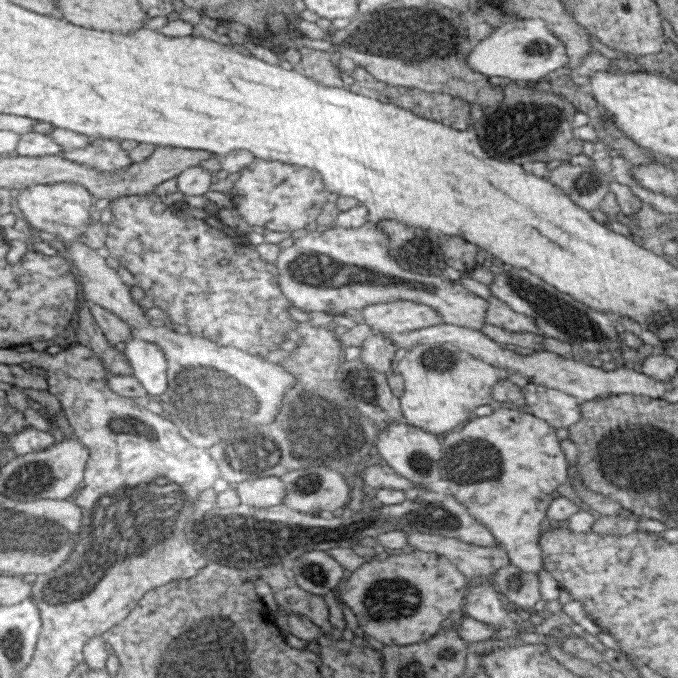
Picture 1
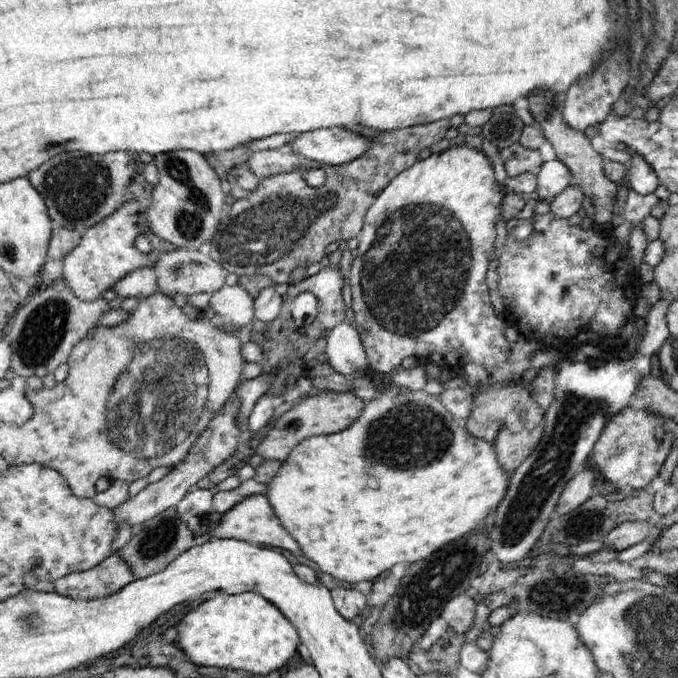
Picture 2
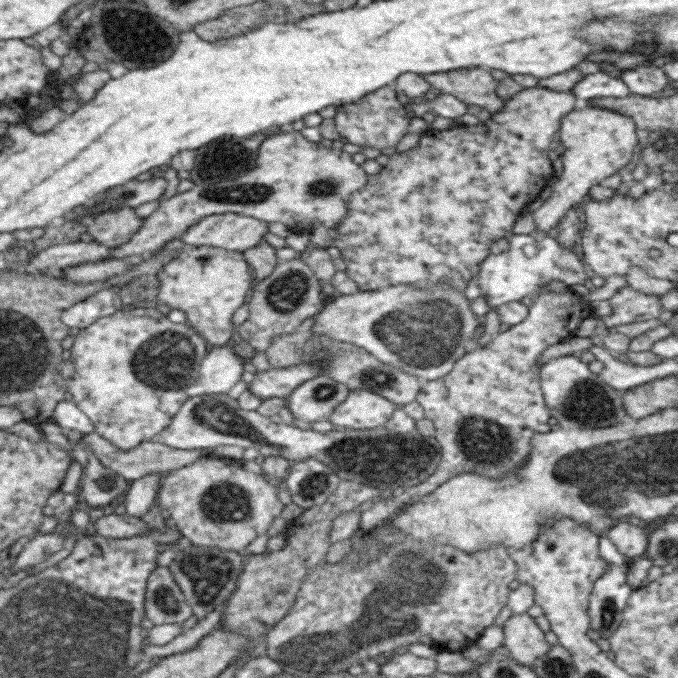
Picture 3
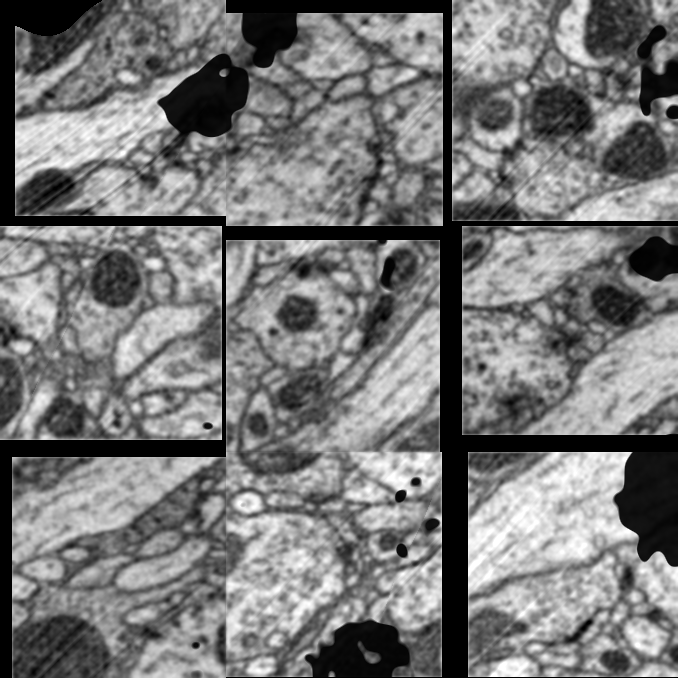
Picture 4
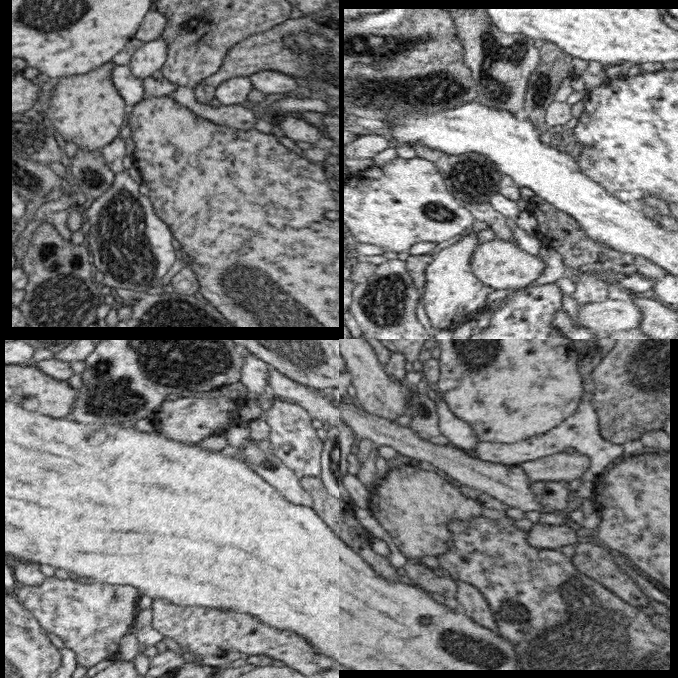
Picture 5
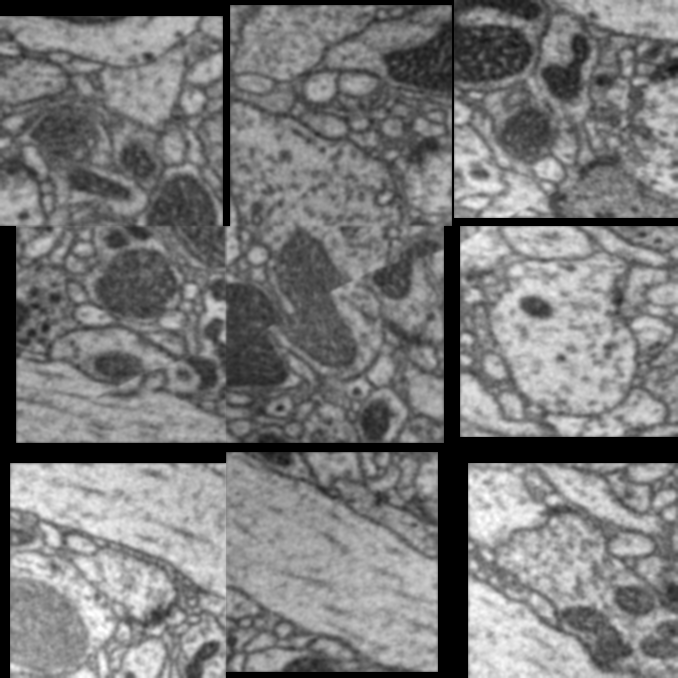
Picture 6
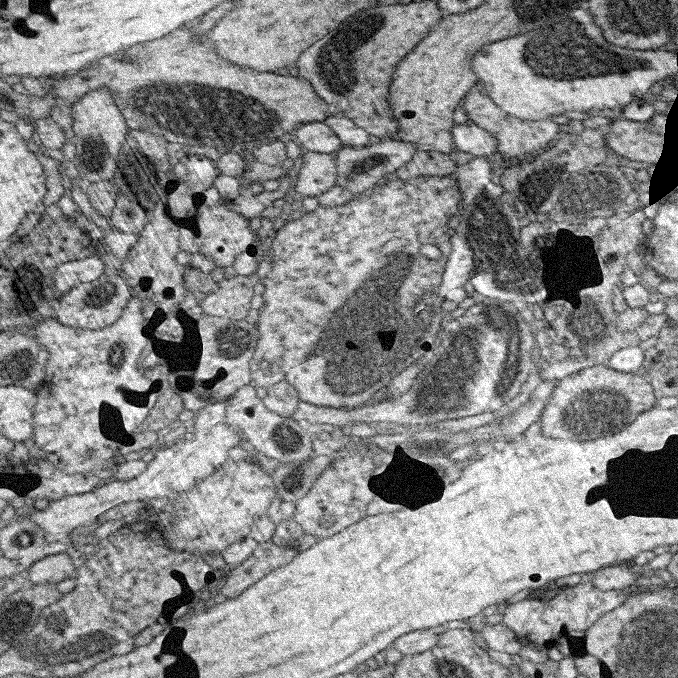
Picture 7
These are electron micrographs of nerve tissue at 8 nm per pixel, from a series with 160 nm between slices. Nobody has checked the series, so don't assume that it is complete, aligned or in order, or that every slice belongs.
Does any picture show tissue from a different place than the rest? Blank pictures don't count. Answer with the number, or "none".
2

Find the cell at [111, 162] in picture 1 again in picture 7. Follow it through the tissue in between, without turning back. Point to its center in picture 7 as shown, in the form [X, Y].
[336, 316]

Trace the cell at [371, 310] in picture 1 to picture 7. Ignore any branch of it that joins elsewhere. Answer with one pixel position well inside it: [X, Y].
[96, 305]

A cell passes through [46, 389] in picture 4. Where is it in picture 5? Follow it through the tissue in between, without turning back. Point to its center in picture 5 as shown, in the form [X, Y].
[459, 435]

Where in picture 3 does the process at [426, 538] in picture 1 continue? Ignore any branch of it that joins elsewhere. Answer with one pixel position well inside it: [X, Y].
[151, 457]

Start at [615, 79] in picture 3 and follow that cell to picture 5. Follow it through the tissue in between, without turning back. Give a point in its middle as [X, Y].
[133, 89]

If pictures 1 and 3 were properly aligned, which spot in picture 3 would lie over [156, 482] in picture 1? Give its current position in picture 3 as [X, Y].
[480, 410]

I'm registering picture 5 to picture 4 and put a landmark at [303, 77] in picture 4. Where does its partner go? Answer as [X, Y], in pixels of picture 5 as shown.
[173, 57]

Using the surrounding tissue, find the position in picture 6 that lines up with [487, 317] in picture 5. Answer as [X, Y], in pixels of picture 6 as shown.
[524, 282]

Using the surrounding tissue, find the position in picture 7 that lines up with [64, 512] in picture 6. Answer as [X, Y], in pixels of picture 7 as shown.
[627, 539]

